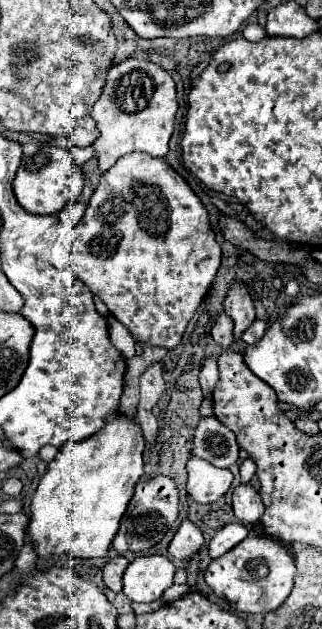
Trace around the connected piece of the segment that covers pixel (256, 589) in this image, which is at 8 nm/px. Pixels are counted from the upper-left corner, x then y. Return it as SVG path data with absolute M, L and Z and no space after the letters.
M249 535L243 543L235 545L227 555L221 555L219 559L213 559L209 563L209 567L205 571L205 581L215 591L217 597L229 601L233 611L237 611L237 613L269 613L269 611L275 611L289 597L289 593L295 585L295 573L297 573L297 569L295 569L293 557L287 553L287 549L277 539Z

